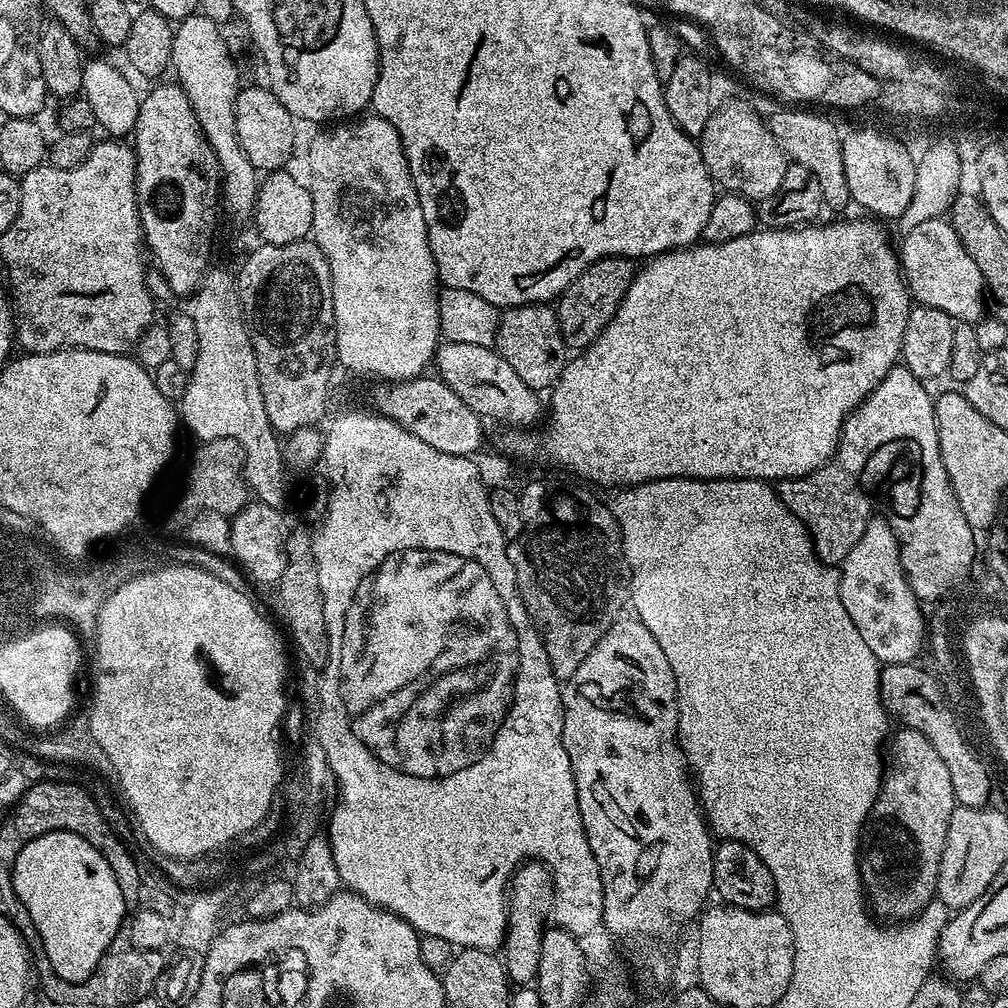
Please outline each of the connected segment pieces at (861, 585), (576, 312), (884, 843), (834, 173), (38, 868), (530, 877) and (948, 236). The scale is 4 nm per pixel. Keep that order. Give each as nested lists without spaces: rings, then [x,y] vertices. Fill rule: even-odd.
[[[873,518],[868,521],[862,538],[858,538],[858,542],[852,551],[851,564],[852,573],[849,576],[847,573],[847,583],[842,588],[846,614],[852,616],[854,626],[858,626],[866,646],[870,646],[870,650],[881,665],[910,663],[917,655],[918,649],[916,650],[916,647],[920,643],[921,645],[925,643],[926,635],[920,629],[921,623],[918,622],[918,616],[915,616],[913,611],[910,610],[912,600],[906,602],[906,586],[908,582],[902,582],[902,578],[898,578],[898,568],[904,568],[904,564],[900,560],[900,544],[893,532],[893,525],[888,520],[886,522],[879,520],[879,518]]]
[[[607,256],[596,260],[566,290],[560,293],[555,301],[556,317],[564,343],[572,350],[583,350],[595,342],[598,334],[602,332],[614,318],[622,298],[626,298],[626,290],[630,290],[630,282],[636,277],[638,268],[629,257]]]
[[[903,726],[897,727],[896,737],[895,732],[891,737],[892,740],[892,749],[887,749],[886,752],[886,782],[881,783],[880,791],[876,793],[876,800],[872,804],[872,811],[866,821],[867,827],[865,827],[862,833],[862,860],[863,863],[860,865],[860,878],[864,885],[864,891],[866,893],[867,899],[870,901],[871,909],[876,913],[876,911],[882,916],[900,916],[896,918],[911,918],[913,916],[919,916],[920,912],[923,908],[933,900],[936,896],[936,883],[938,882],[938,866],[942,862],[942,850],[946,846],[946,830],[950,826],[950,814],[956,808],[956,795],[954,794],[954,786],[950,786],[950,770],[946,770],[946,762],[942,762],[942,757],[938,755],[938,750],[934,750],[934,746],[930,742],[930,738],[926,738],[926,734],[922,734],[918,730],[914,730],[913,728],[905,728]]]
[[[780,106],[777,112],[766,116],[768,129],[774,134],[776,143],[784,148],[784,155],[789,161],[814,170],[818,186],[822,186],[822,198],[825,205],[831,208],[849,207],[852,195],[850,186],[846,186],[846,166],[842,166],[842,136],[824,116],[816,112],[803,112],[800,106]]]
[[[47,832],[22,846],[12,867],[12,881],[18,898],[22,898],[22,906],[26,906],[30,918],[34,918],[34,926],[38,926],[42,946],[53,969],[70,983],[89,979],[126,920],[122,890],[118,886],[118,878],[114,878],[114,870],[110,870],[110,862],[106,862],[106,858],[102,858],[86,838],[78,838],[78,834]]]
[[[525,861],[512,874],[508,892],[508,922],[502,945],[505,972],[513,984],[531,985],[537,976],[542,938],[547,920],[555,909],[555,884],[552,872],[540,861]]]
[[[941,218],[919,223],[914,230],[903,233],[904,241],[898,244],[900,267],[904,283],[917,305],[925,304],[950,314],[956,322],[975,322],[985,315],[986,289],[982,270],[974,258],[966,254],[958,234],[947,219]]]

